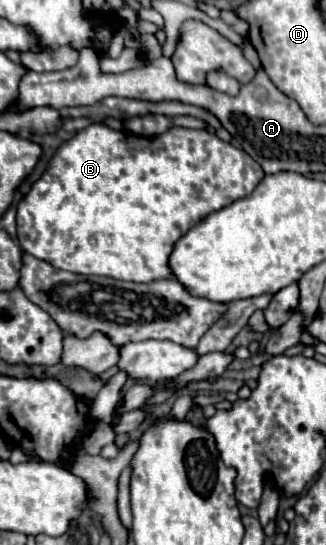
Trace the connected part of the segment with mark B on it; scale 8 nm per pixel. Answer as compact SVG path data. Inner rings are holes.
M89 125L63 143L51 159L51 167L31 187L17 207L17 243L21 249L55 269L101 275L133 283L175 279L167 257L185 231L213 211L251 195L265 177L261 165L245 151L221 141L205 129L171 127L159 137L139 137L105 125Z

